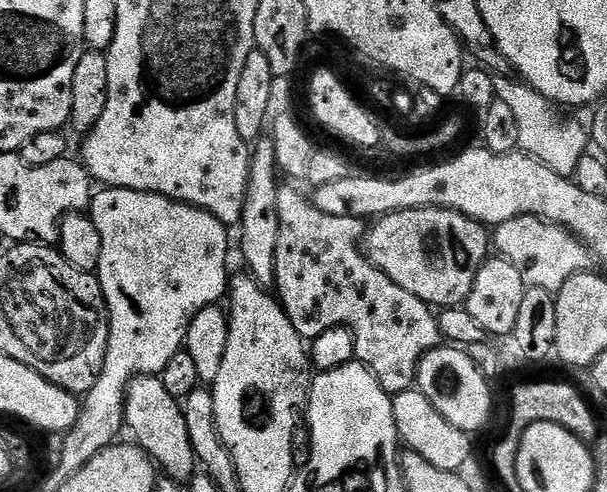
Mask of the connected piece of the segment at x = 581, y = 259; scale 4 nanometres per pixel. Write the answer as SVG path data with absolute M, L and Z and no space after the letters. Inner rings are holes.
M532 215L514 217L499 224L494 231L494 247L501 256L522 273L525 288L537 287L557 292L579 271L589 270L590 252L571 231L559 227L557 223L548 223L544 219L535 219Z

